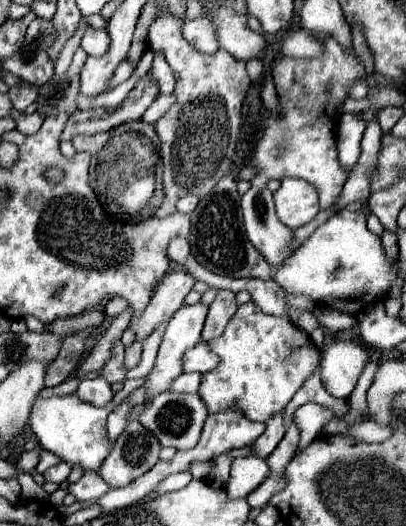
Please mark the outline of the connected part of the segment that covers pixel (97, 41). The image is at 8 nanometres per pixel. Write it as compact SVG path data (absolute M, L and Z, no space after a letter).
M94 28L86 30L82 38L82 48L90 56L104 56L108 52L108 46L110 46L110 36L106 30L94 30Z

